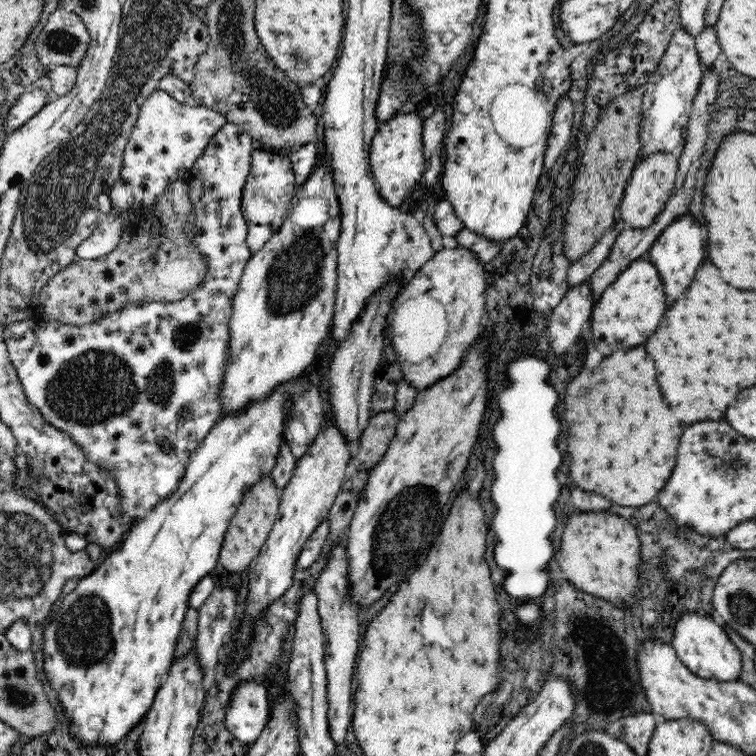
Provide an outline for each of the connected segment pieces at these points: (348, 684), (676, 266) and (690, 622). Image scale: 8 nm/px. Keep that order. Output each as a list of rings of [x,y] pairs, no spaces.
[[[336,544],[328,554],[328,564],[320,572],[316,582],[315,595],[318,599],[318,613],[321,618],[325,669],[327,674],[327,712],[332,740],[340,746],[351,728],[352,720],[352,679],[356,668],[356,656],[360,642],[358,638],[358,611],[348,599],[348,557],[346,547]]]
[[[688,212],[679,216],[674,222],[671,222],[647,252],[648,259],[658,269],[660,279],[664,283],[664,288],[666,288],[666,304],[668,306],[674,300],[678,300],[678,296],[682,296],[682,292],[690,286],[696,270],[704,264],[704,258],[706,258],[706,238],[708,238],[708,228],[702,226]]]
[[[686,614],[682,620],[678,620],[674,628],[673,638],[670,642],[675,648],[678,658],[690,669],[690,672],[697,674],[700,678],[715,679],[720,682],[732,682],[739,680],[742,672],[740,652],[730,641],[722,625],[714,622],[708,614]]]

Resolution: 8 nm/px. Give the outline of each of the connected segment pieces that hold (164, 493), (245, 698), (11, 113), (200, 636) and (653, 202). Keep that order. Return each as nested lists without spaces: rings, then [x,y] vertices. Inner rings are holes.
[[[234,123],[222,125],[221,130],[216,133],[206,145],[205,151],[194,161],[189,168],[190,178],[190,199],[192,199],[192,209],[194,209],[194,218],[192,233],[192,243],[198,247],[200,255],[206,259],[206,276],[204,282],[194,288],[186,298],[178,302],[146,302],[146,304],[126,304],[122,310],[106,314],[98,318],[92,324],[84,324],[82,327],[73,324],[62,324],[56,320],[45,320],[43,316],[36,315],[34,318],[22,320],[22,322],[6,325],[3,330],[3,340],[8,348],[10,361],[24,388],[24,395],[30,405],[34,405],[43,419],[49,422],[54,428],[67,432],[72,440],[80,447],[88,461],[98,465],[100,469],[108,471],[111,478],[115,478],[118,485],[119,499],[124,516],[129,516],[134,520],[139,520],[146,516],[161,499],[169,497],[175,488],[178,488],[179,482],[184,477],[187,463],[192,456],[193,451],[205,439],[208,431],[214,426],[214,423],[221,417],[221,387],[222,378],[225,375],[225,367],[230,359],[230,332],[228,322],[232,314],[233,298],[238,290],[241,276],[249,258],[253,255],[250,247],[246,244],[248,223],[243,217],[241,211],[241,200],[246,179],[250,174],[252,150],[254,150],[253,139],[245,132],[241,126]]]
[[[255,680],[240,682],[230,698],[225,716],[226,728],[246,746],[260,735],[269,719],[268,692]]]
[[[35,87],[30,92],[25,92],[18,97],[15,105],[12,105],[6,114],[6,129],[16,131],[30,120],[47,102],[48,92],[42,87]]]
[[[216,584],[199,609],[194,647],[197,654],[195,659],[203,674],[212,674],[216,669],[224,638],[230,633],[238,604],[238,591]]]
[[[656,152],[646,156],[637,164],[627,181],[621,197],[618,219],[624,221],[626,227],[633,229],[646,229],[652,226],[672,194],[675,177],[676,159],[672,154]]]

